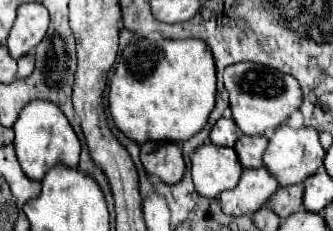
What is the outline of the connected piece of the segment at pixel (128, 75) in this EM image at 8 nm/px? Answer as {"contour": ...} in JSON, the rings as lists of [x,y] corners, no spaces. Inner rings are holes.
{"contour":[[[142,39],[130,43],[118,61],[116,73],[110,81],[108,93],[108,115],[114,121],[116,129],[122,131],[130,141],[144,145],[146,141],[154,143],[182,143],[196,135],[208,121],[210,111],[214,109],[216,95],[216,69],[210,49],[200,39]]]}

